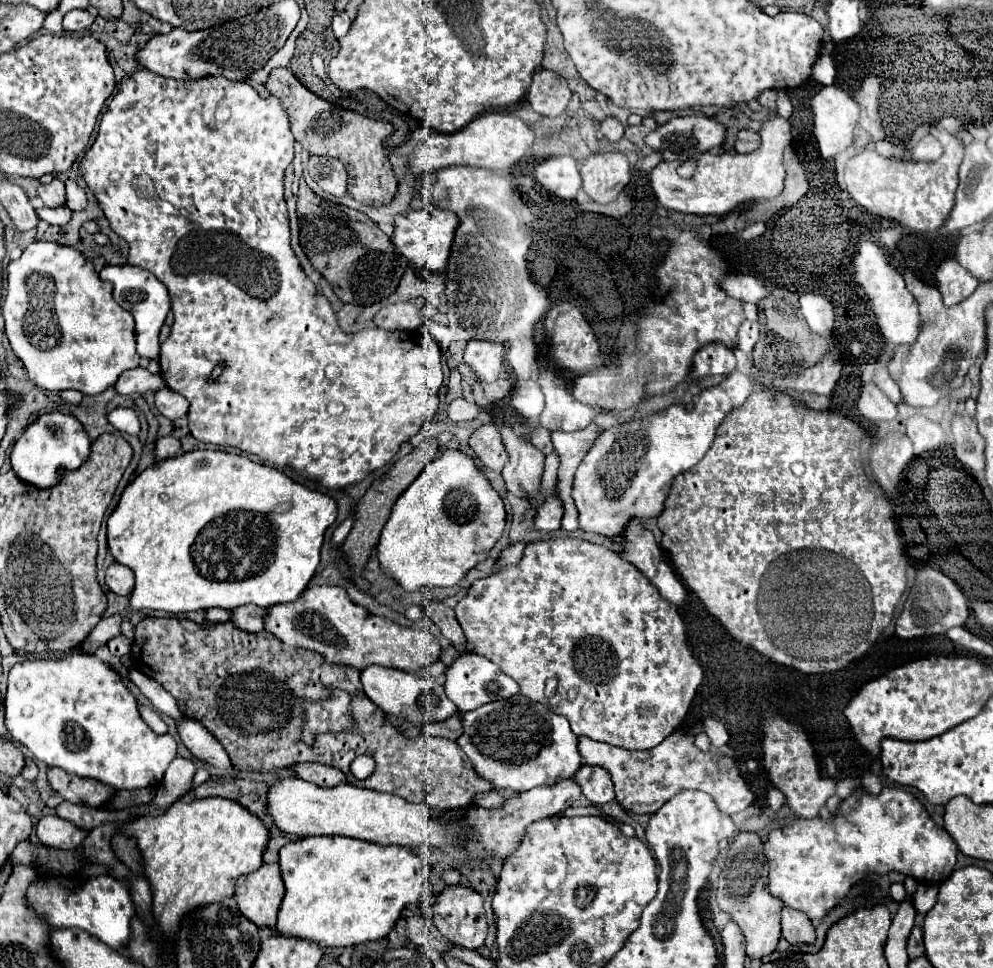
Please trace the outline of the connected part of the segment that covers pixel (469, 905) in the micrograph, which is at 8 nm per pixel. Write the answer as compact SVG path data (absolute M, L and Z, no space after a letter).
M446 886L438 894L438 898L436 898L434 906L432 906L432 924L452 944L468 948L468 950L478 950L484 944L484 938L486 938L486 932L488 932L486 914L484 914L482 904L484 904L484 900L476 890L464 888L464 886Z

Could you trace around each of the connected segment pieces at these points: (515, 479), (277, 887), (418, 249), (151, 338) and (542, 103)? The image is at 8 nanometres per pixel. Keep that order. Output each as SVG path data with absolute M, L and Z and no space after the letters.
M502 426L500 434L508 450L508 462L502 470L506 488L514 496L528 500L538 492L544 470L544 454L530 440L522 440L522 436L518 436L510 426Z
M262 864L256 872L240 876L234 898L240 912L256 926L274 926L284 898L284 882L278 864Z
M432 205L424 210L410 210L406 214L396 216L396 230L394 230L392 242L398 248L398 252L404 258L408 258L416 268L426 268L430 272L438 272L438 270L444 270L444 266L446 266L456 226L458 226L456 216L452 212L440 210L436 206Z
M104 266L100 270L100 278L104 282L110 282L114 286L114 300L120 308L128 310L136 320L136 350L142 358L156 360L160 356L160 326L166 320L166 314L170 310L170 298L166 286L160 284L160 280L150 274L148 270L142 270L138 266Z
M540 70L532 78L532 86L528 90L526 100L530 102L534 112L542 116L558 116L566 110L570 96L572 92L566 84L566 78L550 70Z

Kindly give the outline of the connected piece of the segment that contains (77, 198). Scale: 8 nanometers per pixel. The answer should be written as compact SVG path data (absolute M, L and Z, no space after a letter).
M66 180L66 206L70 210L84 210L86 204L88 204L86 192L74 180Z

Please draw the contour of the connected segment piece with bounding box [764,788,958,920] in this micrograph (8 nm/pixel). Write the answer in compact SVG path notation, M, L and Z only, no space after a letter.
M860 788L842 802L842 808L838 810L832 822L824 822L822 818L800 818L794 820L790 826L772 830L768 834L768 840L764 842L764 852L768 856L770 866L770 892L778 896L786 906L806 912L810 920L820 920L830 908L834 908L842 898L846 898L846 894L858 880L872 872L886 874L898 870L906 876L916 878L918 882L940 884L954 870L958 848L948 836L948 832L938 828L930 820L924 806L910 792L902 788L884 788L880 796L870 796L864 788Z

